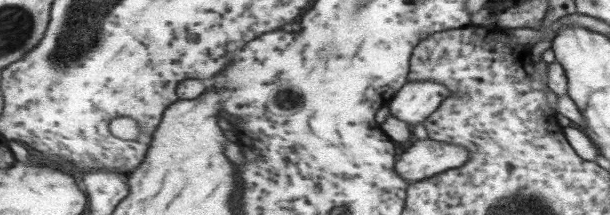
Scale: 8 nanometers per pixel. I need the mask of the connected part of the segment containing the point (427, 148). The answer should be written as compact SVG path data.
M418 140L408 152L402 154L398 170L402 170L402 178L415 182L414 186L417 186L424 178L432 178L450 168L464 166L469 158L469 150L465 146L458 146L457 143Z

